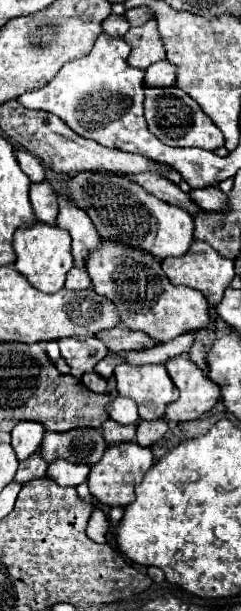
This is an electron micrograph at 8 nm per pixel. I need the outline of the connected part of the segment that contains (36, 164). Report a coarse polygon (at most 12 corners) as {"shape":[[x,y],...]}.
{"shape":[[18,151],[18,163],[32,183],[44,179],[44,167],[28,151]]}

